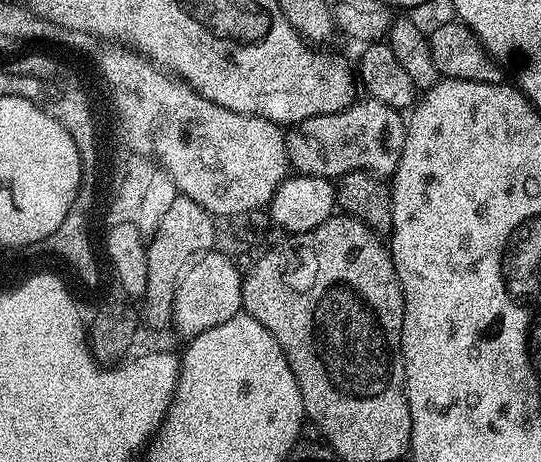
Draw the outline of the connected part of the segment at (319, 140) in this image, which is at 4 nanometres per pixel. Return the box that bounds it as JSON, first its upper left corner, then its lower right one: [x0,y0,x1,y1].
[285,98,406,181]

